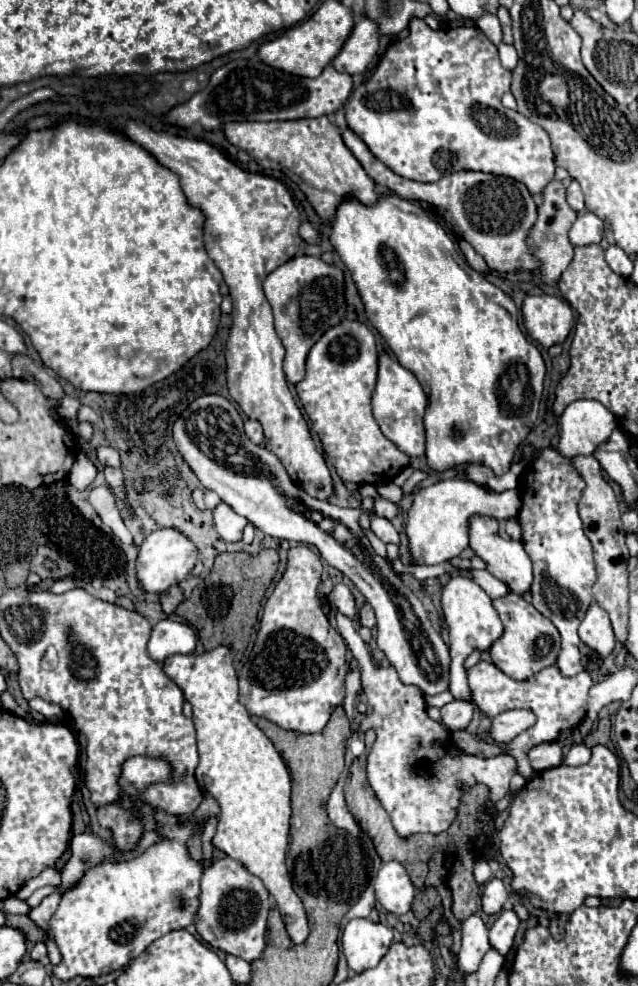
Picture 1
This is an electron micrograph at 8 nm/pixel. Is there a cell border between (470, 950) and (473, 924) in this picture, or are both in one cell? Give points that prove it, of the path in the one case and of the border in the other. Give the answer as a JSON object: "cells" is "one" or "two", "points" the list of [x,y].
{"cells":"one","points":[[476,937]]}

